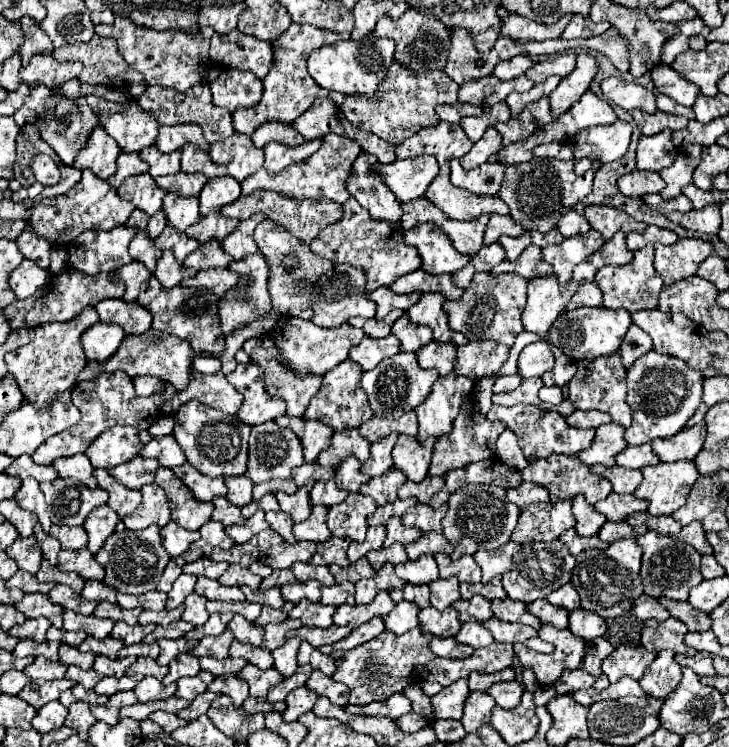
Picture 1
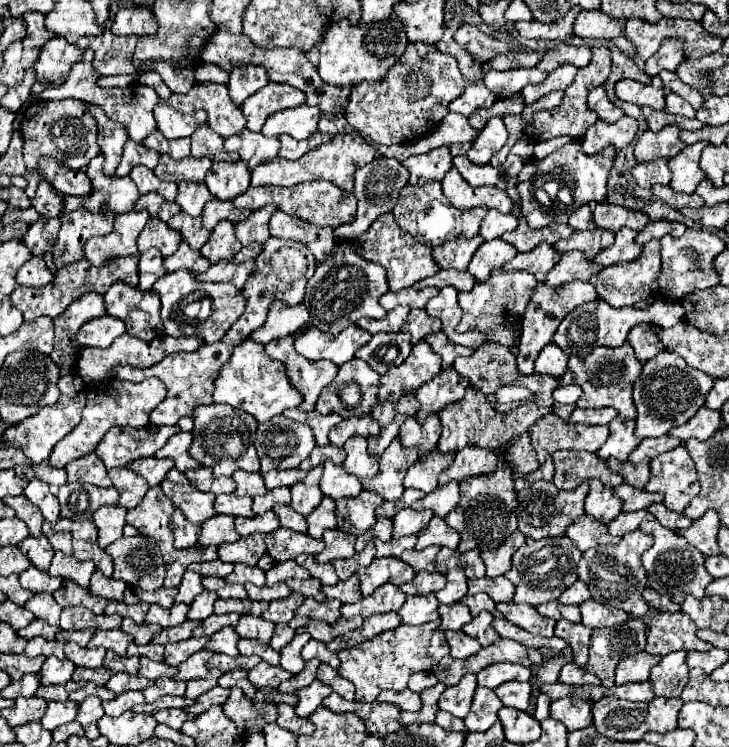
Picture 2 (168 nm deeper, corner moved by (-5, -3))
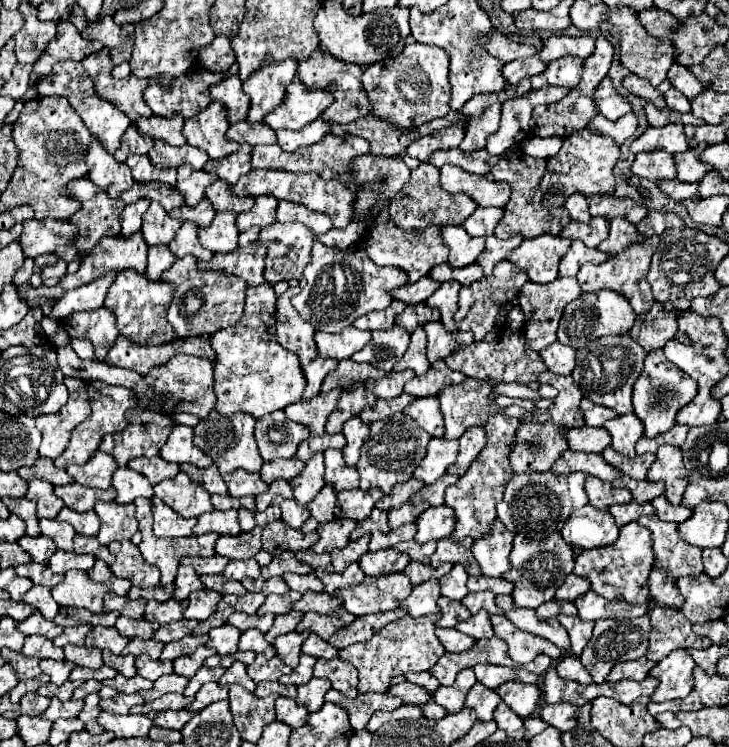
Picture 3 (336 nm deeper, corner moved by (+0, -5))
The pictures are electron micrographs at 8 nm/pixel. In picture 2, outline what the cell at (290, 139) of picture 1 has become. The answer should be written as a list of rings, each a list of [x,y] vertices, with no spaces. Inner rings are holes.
[[[301,105],[297,109],[285,109],[279,111],[277,115],[271,115],[261,133],[267,137],[279,137],[279,135],[291,135],[293,139],[309,139],[317,131],[317,121],[319,121],[321,111],[317,107]]]

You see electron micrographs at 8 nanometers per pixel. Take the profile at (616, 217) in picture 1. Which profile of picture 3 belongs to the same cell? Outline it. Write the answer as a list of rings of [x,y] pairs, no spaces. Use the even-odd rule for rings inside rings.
[[[596,195],[590,197],[590,215],[594,217],[606,217],[606,219],[614,219],[614,217],[626,217],[628,221],[632,221],[634,225],[638,225],[646,215],[648,209],[642,205],[636,205],[634,201],[628,199],[618,199],[614,195]]]

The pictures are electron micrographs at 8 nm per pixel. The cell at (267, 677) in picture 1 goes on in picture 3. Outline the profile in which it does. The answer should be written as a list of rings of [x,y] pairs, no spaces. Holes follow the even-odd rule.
[[[262,653],[256,655],[256,659],[248,665],[248,675],[254,683],[260,683],[260,681],[278,681],[280,675],[284,673],[290,673],[292,667],[284,665],[284,661],[280,661],[280,657],[272,657],[272,659],[266,659]]]

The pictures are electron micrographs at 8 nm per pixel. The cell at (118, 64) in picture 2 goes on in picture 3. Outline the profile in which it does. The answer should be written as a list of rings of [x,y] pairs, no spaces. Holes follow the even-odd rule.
[[[110,15],[92,21],[86,31],[82,31],[84,39],[98,39],[104,47],[110,49],[110,57],[114,65],[122,61],[130,61],[132,47],[134,47],[134,25],[116,25]]]

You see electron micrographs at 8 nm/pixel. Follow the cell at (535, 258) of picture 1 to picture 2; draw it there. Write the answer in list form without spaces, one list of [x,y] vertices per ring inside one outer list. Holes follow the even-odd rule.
[[[539,243],[533,251],[519,253],[503,269],[505,271],[523,269],[523,271],[529,271],[531,275],[535,275],[537,281],[545,281],[545,275],[559,263],[559,259],[561,259],[561,253],[557,253],[549,243]]]

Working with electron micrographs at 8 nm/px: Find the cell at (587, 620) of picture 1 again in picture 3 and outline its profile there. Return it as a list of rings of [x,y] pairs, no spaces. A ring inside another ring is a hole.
[[[590,589],[588,593],[584,593],[584,597],[576,599],[574,603],[578,607],[578,617],[586,621],[598,621],[608,617],[616,617],[616,619],[642,617],[648,611],[650,599],[644,605],[628,605],[628,601],[608,601]]]

